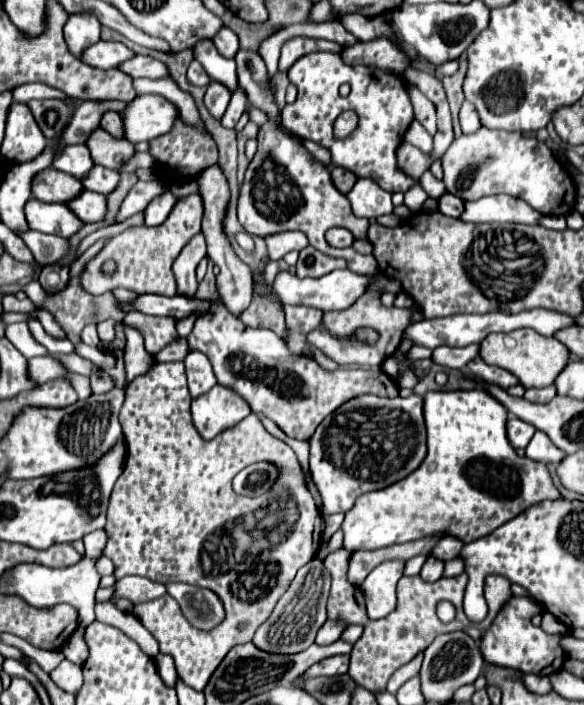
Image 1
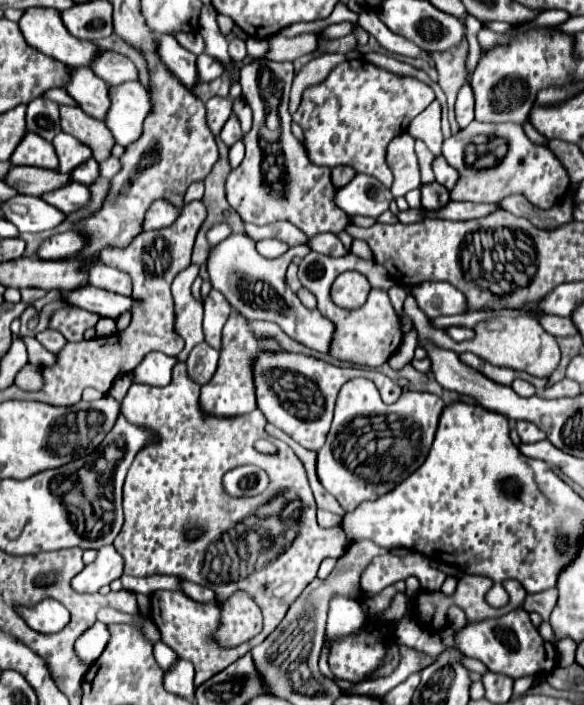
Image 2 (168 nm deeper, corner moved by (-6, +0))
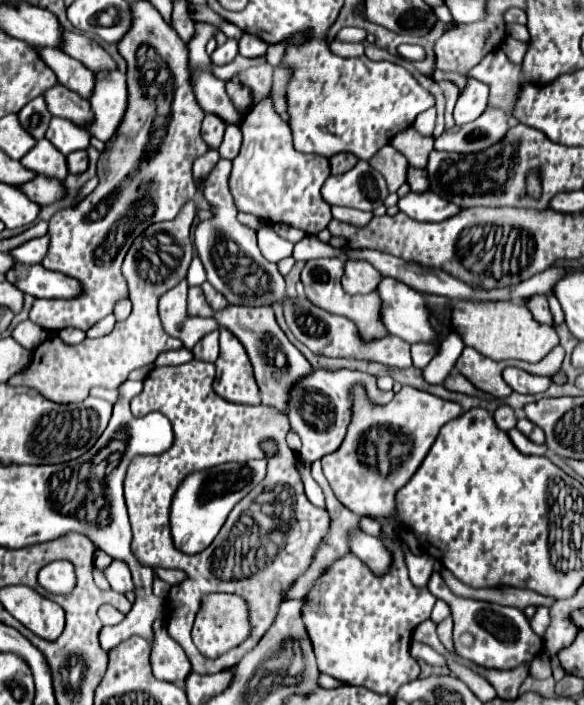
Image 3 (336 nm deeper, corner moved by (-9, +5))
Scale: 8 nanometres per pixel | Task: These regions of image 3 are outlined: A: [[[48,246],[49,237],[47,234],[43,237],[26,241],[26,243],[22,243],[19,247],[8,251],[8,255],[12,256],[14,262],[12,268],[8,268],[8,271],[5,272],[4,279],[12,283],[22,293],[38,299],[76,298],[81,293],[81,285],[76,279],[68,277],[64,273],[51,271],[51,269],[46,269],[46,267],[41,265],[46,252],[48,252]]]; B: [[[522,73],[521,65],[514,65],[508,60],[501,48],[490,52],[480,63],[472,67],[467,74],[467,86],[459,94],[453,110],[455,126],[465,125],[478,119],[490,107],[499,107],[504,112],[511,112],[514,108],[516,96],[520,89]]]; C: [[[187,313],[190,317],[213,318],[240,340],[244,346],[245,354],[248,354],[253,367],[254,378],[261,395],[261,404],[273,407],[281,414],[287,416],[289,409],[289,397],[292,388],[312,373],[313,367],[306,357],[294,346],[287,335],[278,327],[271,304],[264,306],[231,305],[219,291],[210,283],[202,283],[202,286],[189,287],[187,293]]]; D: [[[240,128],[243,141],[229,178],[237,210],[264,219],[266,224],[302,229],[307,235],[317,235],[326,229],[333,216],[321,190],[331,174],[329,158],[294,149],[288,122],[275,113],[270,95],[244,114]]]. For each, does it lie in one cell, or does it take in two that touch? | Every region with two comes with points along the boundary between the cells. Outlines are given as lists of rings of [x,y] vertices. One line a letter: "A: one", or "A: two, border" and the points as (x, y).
A: two, border (14, 262), (28, 263), (41, 263)
B: two, border (467, 78), (480, 80), (487, 86), (487, 102), (489, 105)
C: two, border (201, 286), (200, 290), (205, 300), (213, 308), (218, 309), (228, 304)
D: one

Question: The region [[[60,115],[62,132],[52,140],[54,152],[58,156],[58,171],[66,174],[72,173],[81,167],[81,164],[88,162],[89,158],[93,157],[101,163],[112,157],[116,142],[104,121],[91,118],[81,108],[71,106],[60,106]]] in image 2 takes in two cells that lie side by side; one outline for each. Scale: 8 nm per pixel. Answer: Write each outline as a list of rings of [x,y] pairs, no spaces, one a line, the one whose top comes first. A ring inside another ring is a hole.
[[[60,106],[60,115],[62,132],[89,146],[98,163],[112,157],[116,142],[104,121],[91,118],[81,108],[71,106]]]
[[[60,132],[53,138],[52,144],[54,146],[54,152],[58,156],[58,171],[66,174],[76,171],[81,164],[89,161],[92,158],[92,150],[86,144],[83,144],[66,134],[66,132]]]

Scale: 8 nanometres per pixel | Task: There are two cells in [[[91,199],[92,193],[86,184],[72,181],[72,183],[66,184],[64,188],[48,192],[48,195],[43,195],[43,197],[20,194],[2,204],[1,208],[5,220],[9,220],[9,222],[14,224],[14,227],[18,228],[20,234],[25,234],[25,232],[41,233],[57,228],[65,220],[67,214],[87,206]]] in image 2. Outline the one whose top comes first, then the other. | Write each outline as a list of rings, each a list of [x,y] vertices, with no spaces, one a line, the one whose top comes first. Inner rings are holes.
[[[72,181],[64,188],[58,188],[48,195],[43,195],[43,200],[55,208],[59,208],[66,215],[87,206],[92,199],[92,193],[86,184]]]
[[[20,194],[1,205],[2,215],[17,227],[20,234],[25,232],[48,232],[65,220],[66,214],[51,206],[42,197]]]

